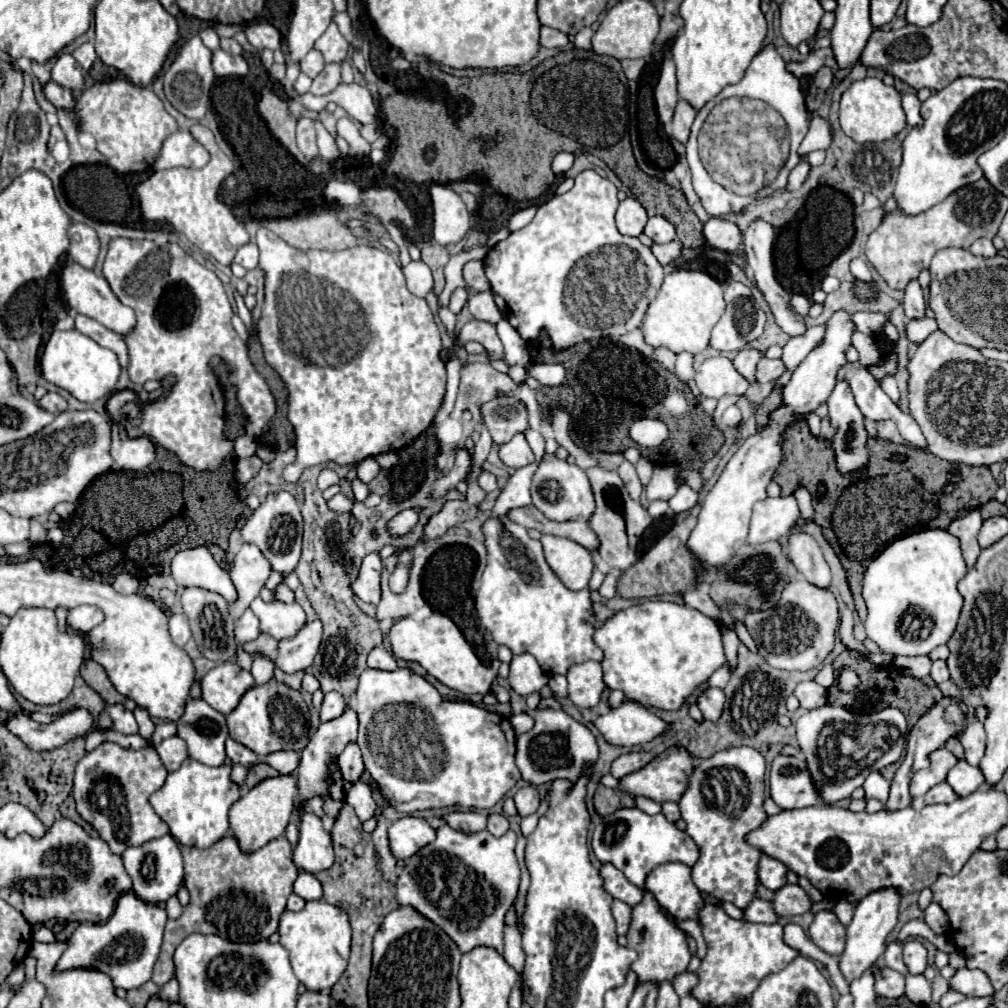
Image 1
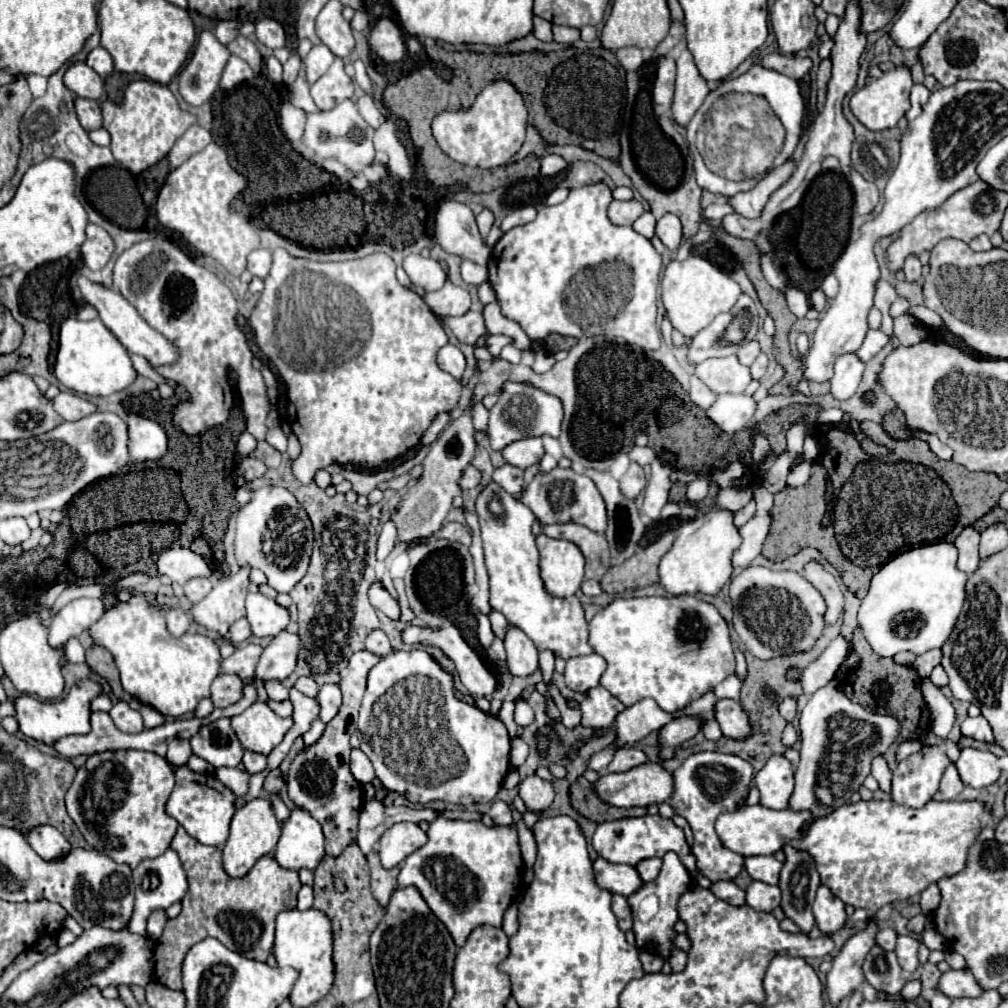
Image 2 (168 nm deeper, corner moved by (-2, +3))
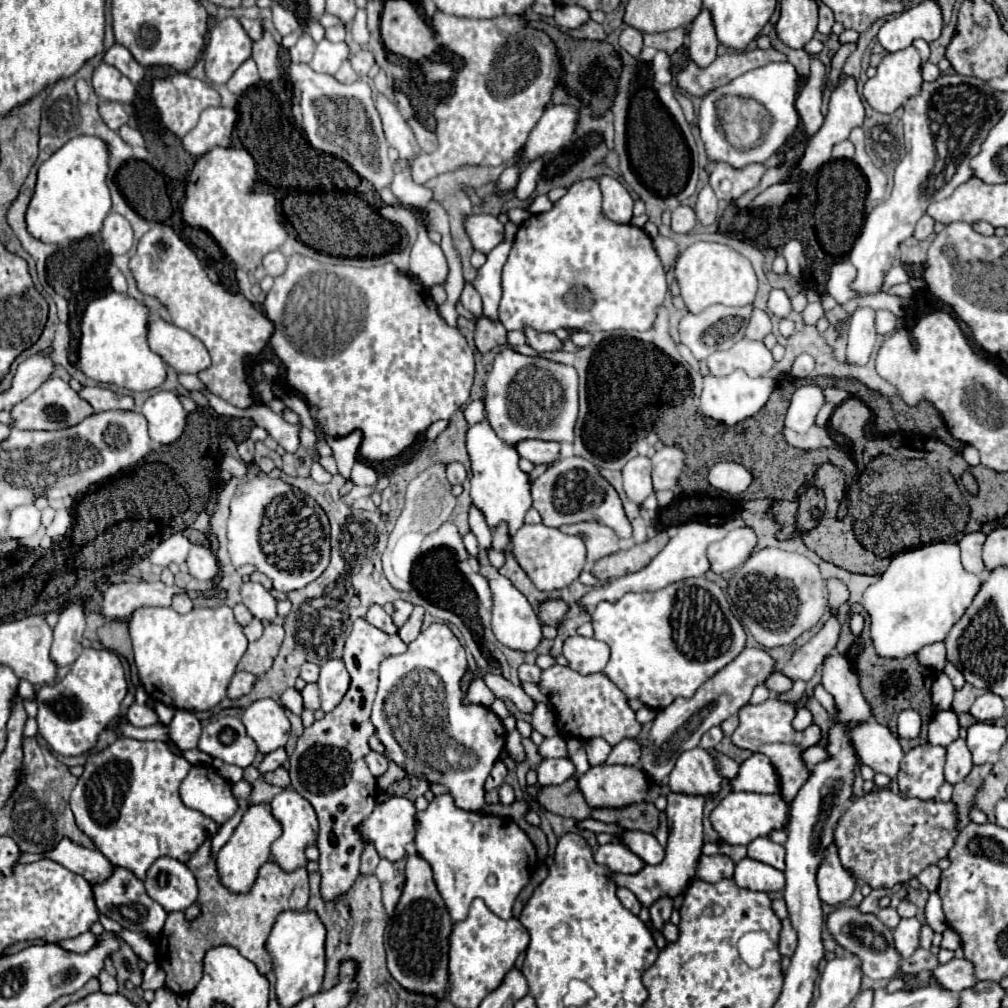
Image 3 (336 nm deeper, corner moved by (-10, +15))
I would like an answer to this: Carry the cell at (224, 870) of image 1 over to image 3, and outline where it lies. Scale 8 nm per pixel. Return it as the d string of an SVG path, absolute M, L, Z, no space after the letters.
M206 835L204 843L190 855L188 869L196 875L198 881L198 899L200 915L186 919L184 913L170 913L168 921L160 933L158 941L158 965L166 973L166 987L176 995L188 995L194 991L202 977L202 957L204 951L214 945L234 945L246 959L258 965L260 973L272 969L272 957L266 951L268 935L276 923L276 917L286 909L304 909L308 903L308 873L304 867L296 871L284 871L276 861L266 861L260 867L256 883L248 893L234 893L220 881L216 859L212 855L212 835Z

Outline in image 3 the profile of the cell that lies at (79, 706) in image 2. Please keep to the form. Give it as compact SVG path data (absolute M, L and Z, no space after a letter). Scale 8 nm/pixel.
M84 649L70 671L74 673L68 673L60 683L44 685L36 693L38 731L56 753L66 757L82 755L96 745L98 735L118 717L120 701L128 691L122 663L108 649Z

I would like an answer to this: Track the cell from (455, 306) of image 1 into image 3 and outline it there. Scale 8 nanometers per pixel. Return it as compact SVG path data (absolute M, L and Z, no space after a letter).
M470 283L464 285L462 295L460 295L460 303L464 305L464 309L468 309L468 311L472 311L474 315L480 317L480 313L482 313L482 299L480 299L478 291L476 291Z

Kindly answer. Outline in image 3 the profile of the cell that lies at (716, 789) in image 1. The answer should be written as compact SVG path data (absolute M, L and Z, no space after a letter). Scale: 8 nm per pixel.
M702 747L684 751L668 777L668 787L672 793L702 795L704 799L718 797L722 783L724 777L718 771L716 757Z

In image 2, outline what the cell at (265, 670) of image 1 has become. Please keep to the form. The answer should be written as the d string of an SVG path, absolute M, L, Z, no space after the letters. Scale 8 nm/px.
M268 681L266 691L272 701L286 701L288 699L288 689L280 681Z

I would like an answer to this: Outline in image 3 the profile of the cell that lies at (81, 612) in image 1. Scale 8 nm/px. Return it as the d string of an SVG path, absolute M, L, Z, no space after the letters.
M74 601L60 611L60 621L54 627L54 643L50 649L58 667L70 665L82 653L82 635L86 629L86 601Z

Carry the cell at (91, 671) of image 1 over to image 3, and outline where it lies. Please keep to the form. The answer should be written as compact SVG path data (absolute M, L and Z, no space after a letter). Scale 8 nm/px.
M120 621L104 623L98 629L98 639L106 649L126 657L126 661L132 665L132 645L130 645L130 635L128 635L126 623L120 623Z

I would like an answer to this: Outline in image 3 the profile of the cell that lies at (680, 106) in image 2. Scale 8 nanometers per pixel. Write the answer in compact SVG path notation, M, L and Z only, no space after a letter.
M700 9L696 19L690 25L688 33L688 55L698 67L708 67L716 59L718 39L714 33L714 25L710 21L710 13Z

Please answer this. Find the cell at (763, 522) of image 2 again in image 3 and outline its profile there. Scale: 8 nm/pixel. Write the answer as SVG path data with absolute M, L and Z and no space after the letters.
M744 525L744 527L734 527L728 531L728 535L710 545L708 553L710 553L710 561L714 561L714 573L722 575L724 571L732 571L736 567L740 567L750 553L754 551L758 539L752 527Z

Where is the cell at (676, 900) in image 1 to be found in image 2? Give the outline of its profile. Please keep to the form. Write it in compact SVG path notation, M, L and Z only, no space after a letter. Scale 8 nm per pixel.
M652 857L652 859L640 861L636 865L636 871L642 877L642 881L654 881L654 877L660 873L660 867L662 867L662 861L658 857Z

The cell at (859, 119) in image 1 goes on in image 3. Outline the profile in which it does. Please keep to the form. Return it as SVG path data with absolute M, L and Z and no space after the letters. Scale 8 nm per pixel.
M914 39L912 45L902 51L884 55L882 63L878 65L878 73L872 79L868 79L864 85L864 99L868 101L868 105L880 113L894 113L910 97L918 95L922 87L920 71L922 71L922 65L928 61L928 55L930 55L928 43L922 39Z

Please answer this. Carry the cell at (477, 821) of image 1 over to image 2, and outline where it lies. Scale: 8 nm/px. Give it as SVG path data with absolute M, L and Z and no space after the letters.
M378 799L366 801L362 813L360 813L360 825L358 825L358 847L364 855L370 855L380 839L380 835L398 821L434 821L438 817L438 811L434 809L410 809L410 807L384 807Z

